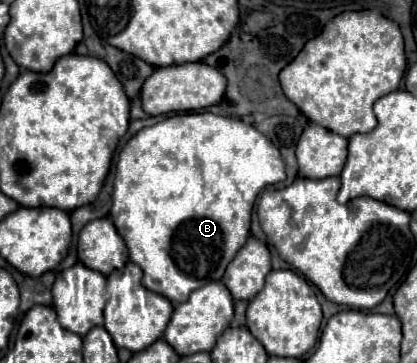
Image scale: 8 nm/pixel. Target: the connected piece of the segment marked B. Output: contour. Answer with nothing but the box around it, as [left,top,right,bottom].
[109,113,285,303]

